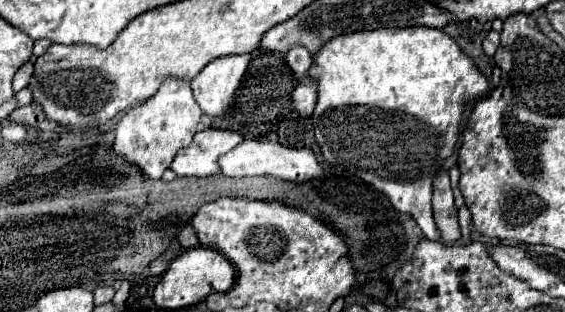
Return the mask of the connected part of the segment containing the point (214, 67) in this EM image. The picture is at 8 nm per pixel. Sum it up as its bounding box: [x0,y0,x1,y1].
[191,55,251,117]

